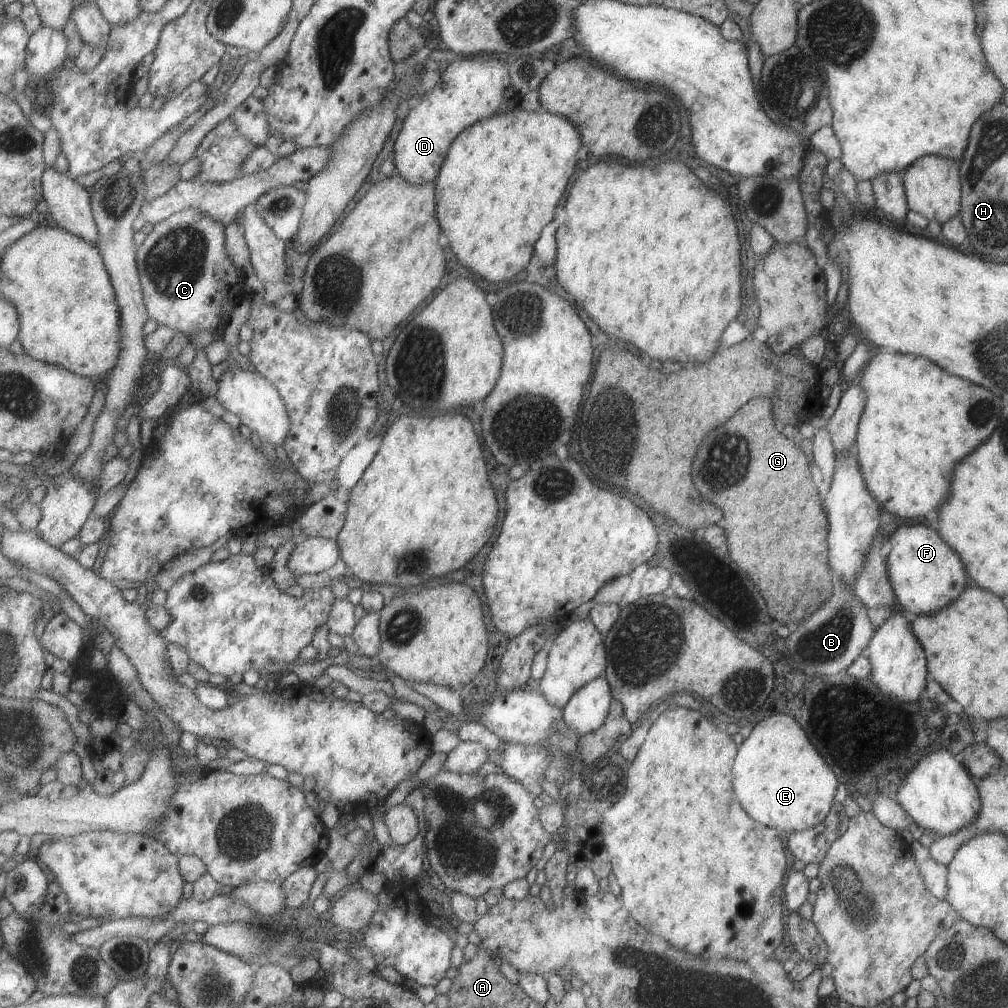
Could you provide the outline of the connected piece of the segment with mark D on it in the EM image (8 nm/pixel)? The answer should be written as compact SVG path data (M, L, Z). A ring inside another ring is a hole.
M475 55L459 57L442 72L434 89L429 94L422 96L418 105L410 111L395 142L396 172L403 175L406 182L419 186L419 184L436 181L443 164L448 159L449 150L461 132L481 122L487 116L493 116L493 114L497 116L497 112L507 114L518 107L520 95L513 86L508 66L509 61L495 58L495 56Z

